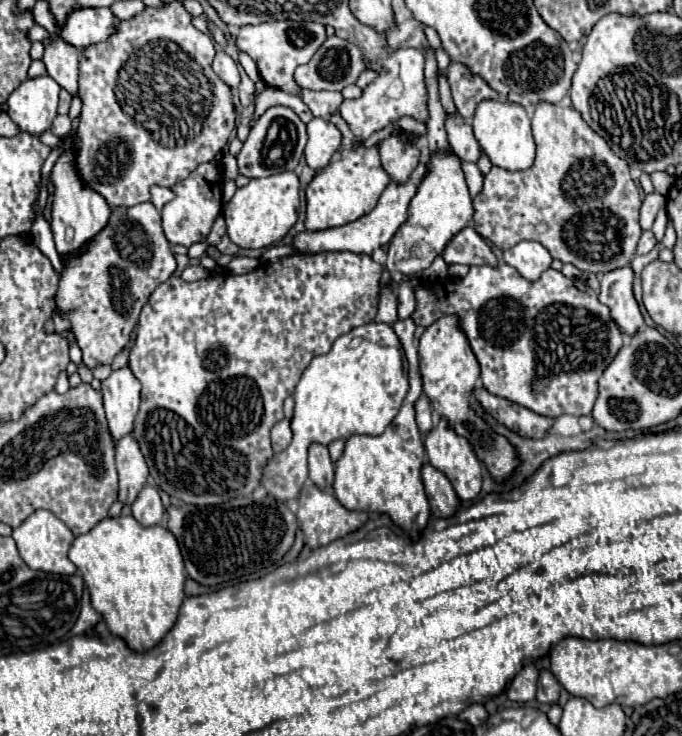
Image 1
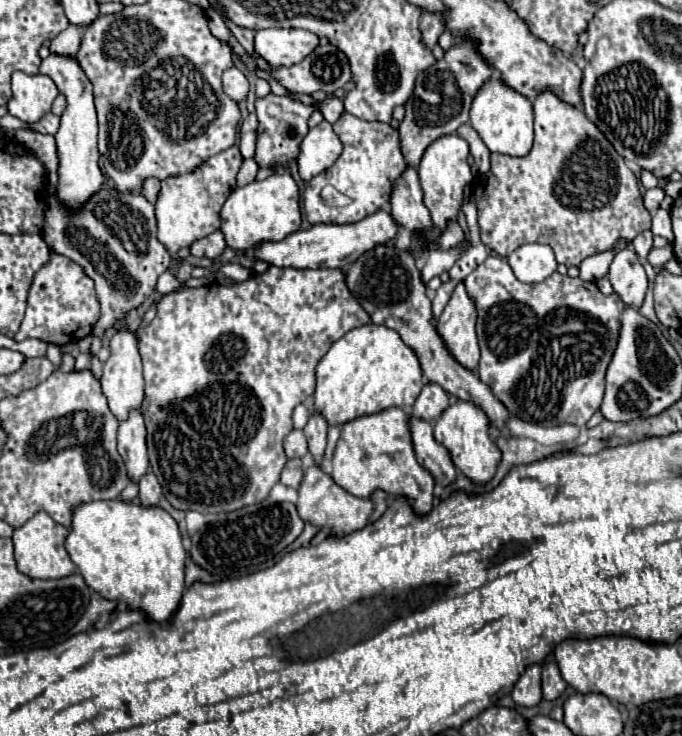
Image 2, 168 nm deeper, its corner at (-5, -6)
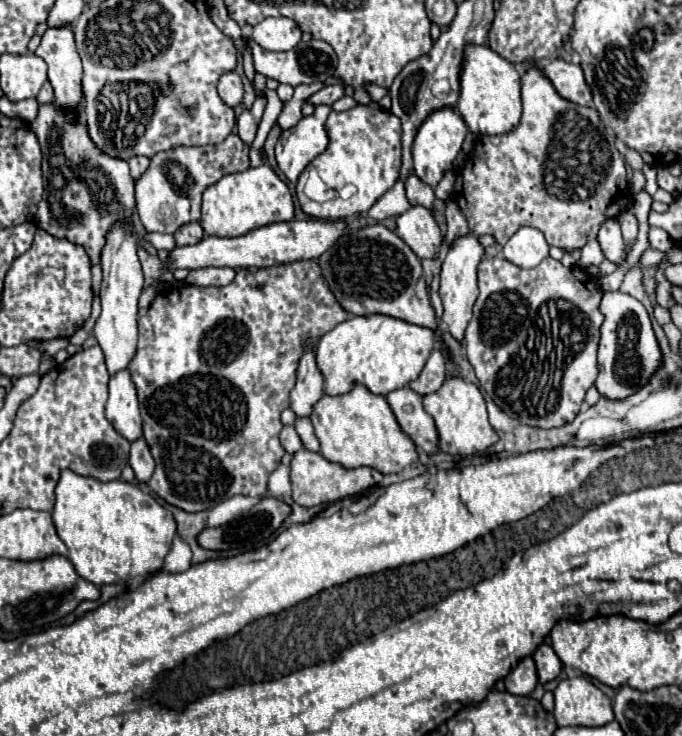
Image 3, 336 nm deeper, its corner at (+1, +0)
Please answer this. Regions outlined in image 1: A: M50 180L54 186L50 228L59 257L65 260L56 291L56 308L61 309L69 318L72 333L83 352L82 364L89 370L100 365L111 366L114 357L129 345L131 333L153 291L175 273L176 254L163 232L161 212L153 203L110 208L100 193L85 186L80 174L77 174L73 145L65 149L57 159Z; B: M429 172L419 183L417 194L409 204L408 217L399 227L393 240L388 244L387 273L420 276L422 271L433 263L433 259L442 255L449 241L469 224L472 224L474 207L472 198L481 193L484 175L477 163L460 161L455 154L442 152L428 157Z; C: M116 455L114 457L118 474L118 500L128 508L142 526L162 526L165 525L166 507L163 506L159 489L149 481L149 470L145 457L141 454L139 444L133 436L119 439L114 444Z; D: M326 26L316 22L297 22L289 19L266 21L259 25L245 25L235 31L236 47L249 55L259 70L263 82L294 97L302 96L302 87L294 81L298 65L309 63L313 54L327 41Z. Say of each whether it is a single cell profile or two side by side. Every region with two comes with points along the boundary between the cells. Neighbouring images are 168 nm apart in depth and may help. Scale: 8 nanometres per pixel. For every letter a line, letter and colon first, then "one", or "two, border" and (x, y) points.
A: two, border (111, 208), (110, 216), (104, 227), (76, 254), (72, 254), (64, 259)
B: two, border (460, 161), (461, 170), (471, 198)
C: two, border (149, 481), (139, 491), (132, 504), (127, 507)
D: one

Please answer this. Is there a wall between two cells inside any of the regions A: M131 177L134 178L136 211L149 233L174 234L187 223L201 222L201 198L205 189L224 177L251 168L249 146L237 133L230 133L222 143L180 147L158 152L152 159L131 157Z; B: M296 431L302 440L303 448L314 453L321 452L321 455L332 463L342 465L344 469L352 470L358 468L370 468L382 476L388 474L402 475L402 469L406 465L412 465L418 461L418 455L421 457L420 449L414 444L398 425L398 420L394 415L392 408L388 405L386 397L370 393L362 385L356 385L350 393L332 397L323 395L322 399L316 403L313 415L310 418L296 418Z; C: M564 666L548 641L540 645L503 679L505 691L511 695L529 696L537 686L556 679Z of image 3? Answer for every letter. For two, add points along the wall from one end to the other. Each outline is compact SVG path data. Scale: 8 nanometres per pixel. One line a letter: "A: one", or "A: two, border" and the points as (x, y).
A: two, border (150, 159), (143, 174), (134, 180)
B: two, border (309, 418), (308, 420), (313, 426), (321, 451)
C: two, border (531, 655), (536, 669), (538, 682)

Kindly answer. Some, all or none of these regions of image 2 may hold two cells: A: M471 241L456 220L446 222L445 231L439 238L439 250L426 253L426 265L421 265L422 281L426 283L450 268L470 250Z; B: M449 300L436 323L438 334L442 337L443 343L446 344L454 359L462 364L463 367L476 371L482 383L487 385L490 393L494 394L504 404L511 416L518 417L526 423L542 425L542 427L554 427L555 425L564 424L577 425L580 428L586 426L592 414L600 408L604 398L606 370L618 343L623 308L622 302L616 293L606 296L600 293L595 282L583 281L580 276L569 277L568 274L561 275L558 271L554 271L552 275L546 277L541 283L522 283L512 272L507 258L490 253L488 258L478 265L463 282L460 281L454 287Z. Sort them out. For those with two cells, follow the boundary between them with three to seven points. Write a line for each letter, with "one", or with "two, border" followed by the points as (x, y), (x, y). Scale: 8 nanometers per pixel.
A: two, border (466, 237), (452, 248), (439, 250)
B: two, border (463, 281), (467, 292), (475, 304), (477, 314), (474, 327), (480, 355), (476, 370)

